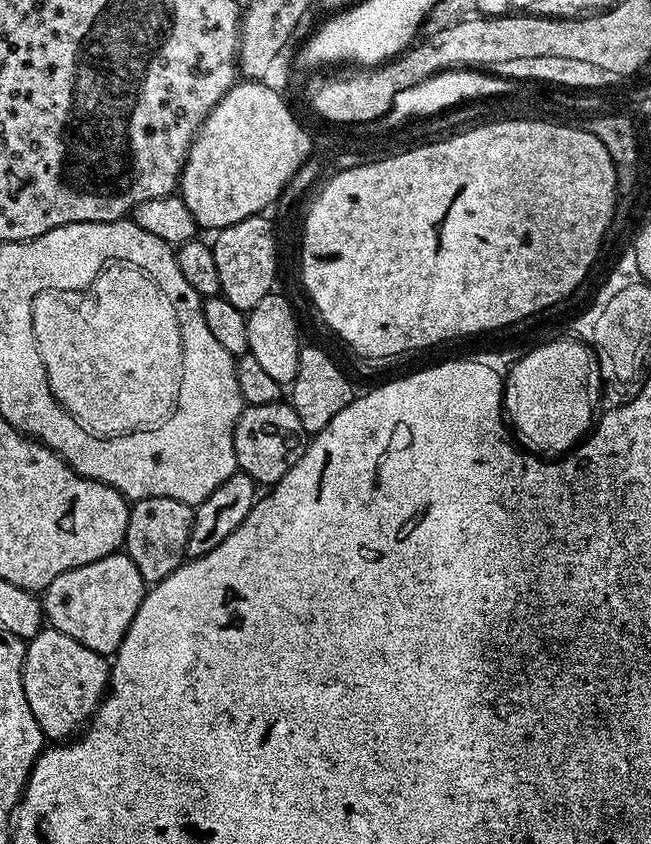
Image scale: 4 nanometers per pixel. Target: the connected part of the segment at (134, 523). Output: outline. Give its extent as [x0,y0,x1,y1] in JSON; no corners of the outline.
[123,498,194,586]

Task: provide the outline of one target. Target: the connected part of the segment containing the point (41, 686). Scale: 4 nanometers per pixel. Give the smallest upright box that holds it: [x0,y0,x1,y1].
[24,626,110,742]

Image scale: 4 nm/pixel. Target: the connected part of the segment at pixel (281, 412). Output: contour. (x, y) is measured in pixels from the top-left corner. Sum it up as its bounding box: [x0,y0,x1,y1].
[234,402,310,486]

